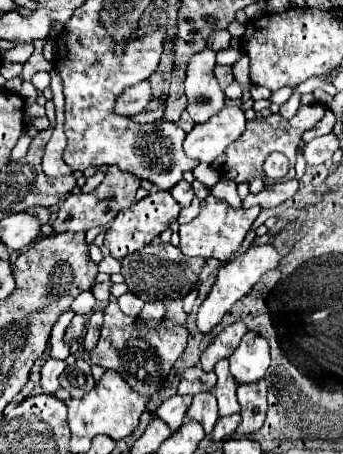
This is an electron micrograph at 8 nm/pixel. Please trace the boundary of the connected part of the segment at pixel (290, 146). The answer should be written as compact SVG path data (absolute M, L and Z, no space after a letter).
M309 105L309 107L299 107L299 111L295 113L295 117L291 119L283 119L279 113L267 117L267 119L253 119L253 121L247 121L247 129L245 133L225 149L225 155L227 155L227 161L223 165L223 171L221 171L221 177L225 179L231 179L235 183L249 183L253 179L263 179L265 185L275 185L275 181L269 181L263 173L263 161L273 153L273 151L279 151L283 155L287 155L291 167L289 167L289 173L287 177L279 179L279 181L287 181L287 179L293 179L295 177L295 155L297 155L297 149L299 149L299 143L301 143L301 135L311 129L325 113L325 107L323 105Z

